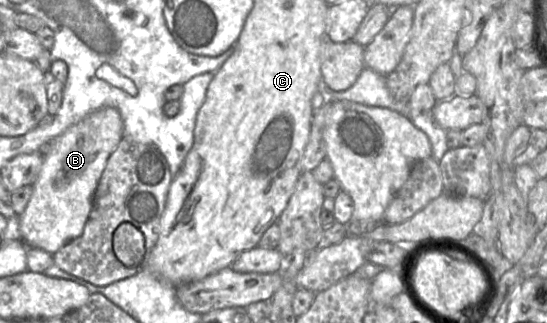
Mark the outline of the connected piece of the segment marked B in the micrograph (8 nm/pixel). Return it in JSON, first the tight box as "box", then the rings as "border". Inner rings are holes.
{"box":[19,107,123,255],"border":[[[103,107],[69,127],[49,143],[41,170],[33,184],[32,196],[24,212],[19,215],[21,237],[27,247],[39,248],[54,255],[82,234],[107,160],[122,138],[123,121],[119,111],[114,107]]]}

